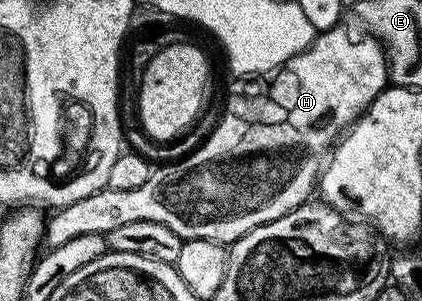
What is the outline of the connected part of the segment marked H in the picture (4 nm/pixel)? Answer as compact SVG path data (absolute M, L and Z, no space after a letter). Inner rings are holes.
M338 25L314 34L313 44L306 51L291 57L268 77L238 82L241 84L230 93L225 112L209 140L186 159L166 167L158 166L139 189L106 187L91 197L83 197L83 201L54 210L53 217L47 221L48 246L58 247L87 233L108 236L109 232L119 229L119 225L131 225L131 221L155 221L167 225L167 229L182 241L202 239L231 245L251 229L275 221L291 213L291 209L310 202L312 195L309 194L312 191L314 194L318 186L323 160L342 132L373 104L375 97L379 97L389 83L389 64L385 61L381 43L360 26L345 26Z

